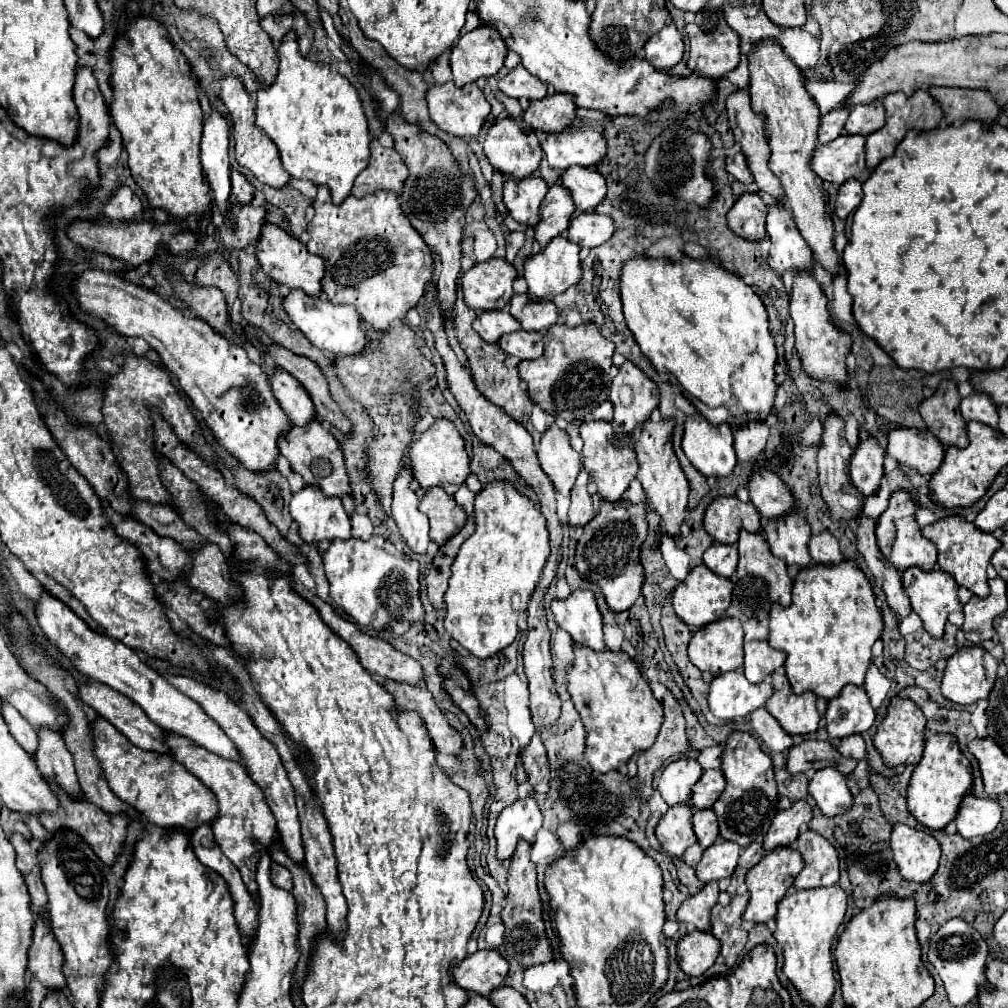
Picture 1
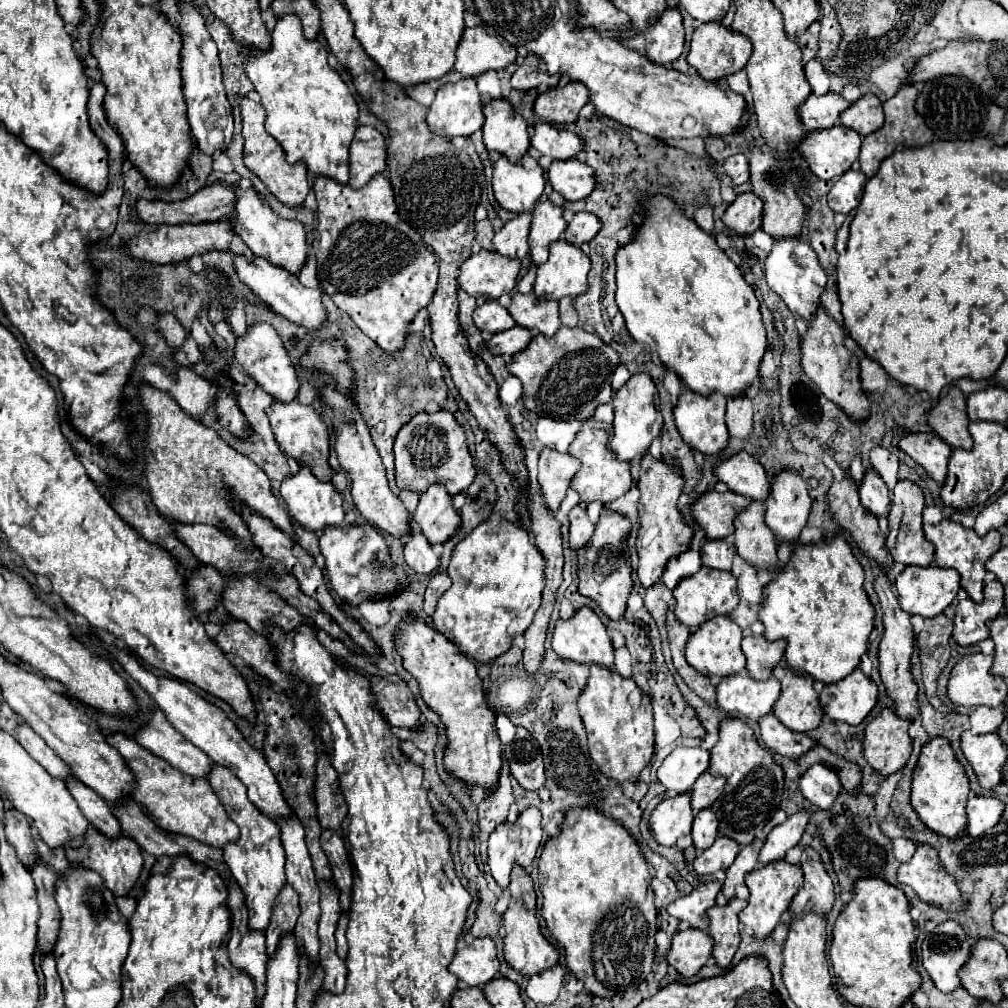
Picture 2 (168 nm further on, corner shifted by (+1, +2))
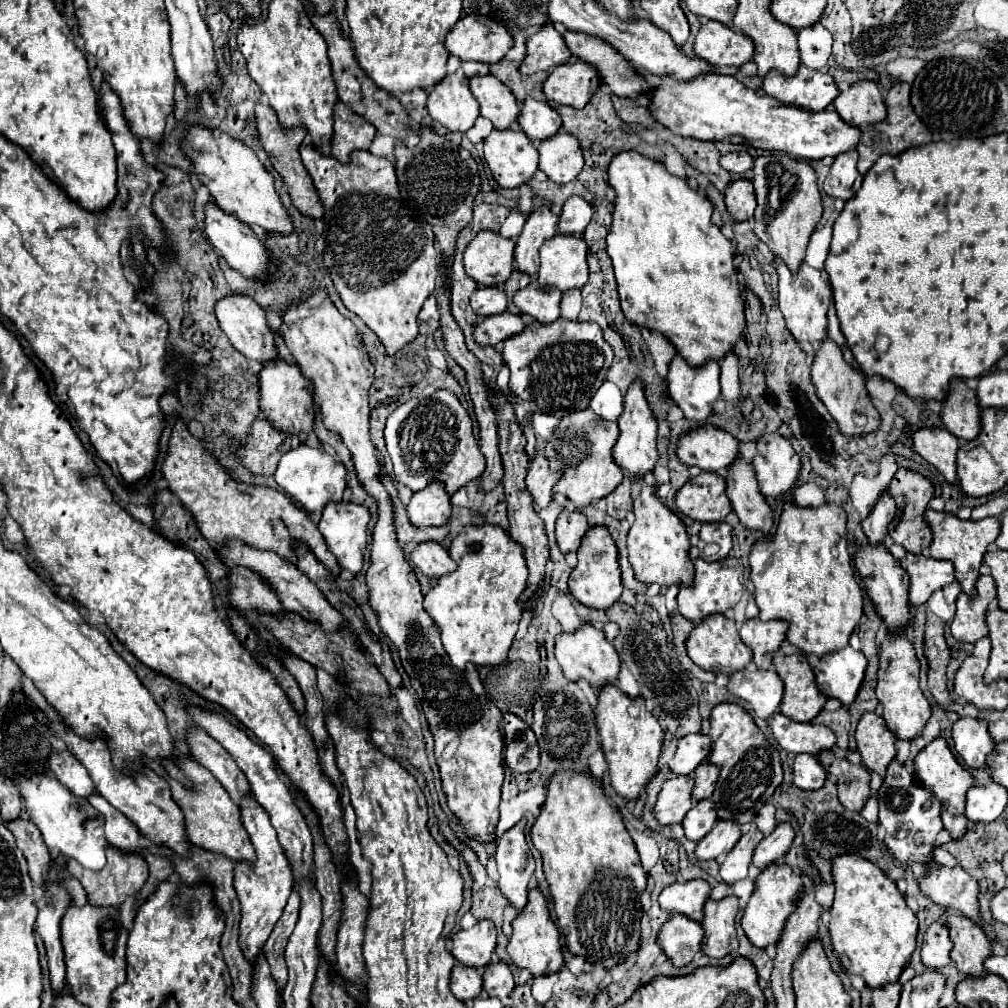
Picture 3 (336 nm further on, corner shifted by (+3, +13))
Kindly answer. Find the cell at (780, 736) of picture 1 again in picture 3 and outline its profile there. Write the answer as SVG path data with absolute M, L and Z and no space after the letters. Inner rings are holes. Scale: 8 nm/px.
M774 714L768 726L772 728L778 744L792 754L806 752L818 756L820 752L832 750L836 746L836 736L822 724L802 724L782 714Z

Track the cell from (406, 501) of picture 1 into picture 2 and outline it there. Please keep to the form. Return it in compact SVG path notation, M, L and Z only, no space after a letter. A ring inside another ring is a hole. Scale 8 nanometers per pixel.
M410 529L404 541L404 557L408 567L412 567L416 573L430 575L438 569L440 557L432 551L432 545L424 537L420 529Z

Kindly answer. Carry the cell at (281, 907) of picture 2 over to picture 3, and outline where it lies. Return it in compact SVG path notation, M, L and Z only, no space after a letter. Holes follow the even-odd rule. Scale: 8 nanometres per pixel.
M292 890L288 904L284 908L284 914L280 916L280 920L276 922L266 946L264 946L264 956L270 964L272 976L278 982L280 992L286 986L286 978L288 978L288 968L286 968L286 960L284 960L284 950L286 950L286 942L290 938L290 934L294 932L294 926L298 922L298 914L300 914L300 896L296 890Z

